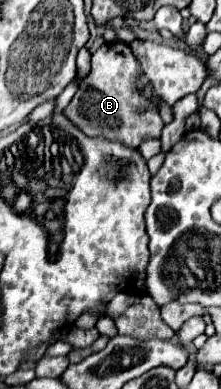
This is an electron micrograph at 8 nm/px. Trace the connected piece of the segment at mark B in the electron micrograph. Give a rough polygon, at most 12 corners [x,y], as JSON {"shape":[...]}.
{"shape":[[124,42],[102,44],[64,108],[88,136],[138,148],[164,122]]}

